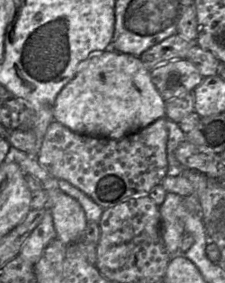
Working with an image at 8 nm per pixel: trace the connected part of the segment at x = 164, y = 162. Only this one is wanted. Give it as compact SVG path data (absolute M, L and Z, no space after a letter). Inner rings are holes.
M161 117L121 139L82 135L53 121L42 140L37 160L54 178L66 180L93 199L103 209L113 207L124 200L140 194L148 194L168 174L168 118Z

